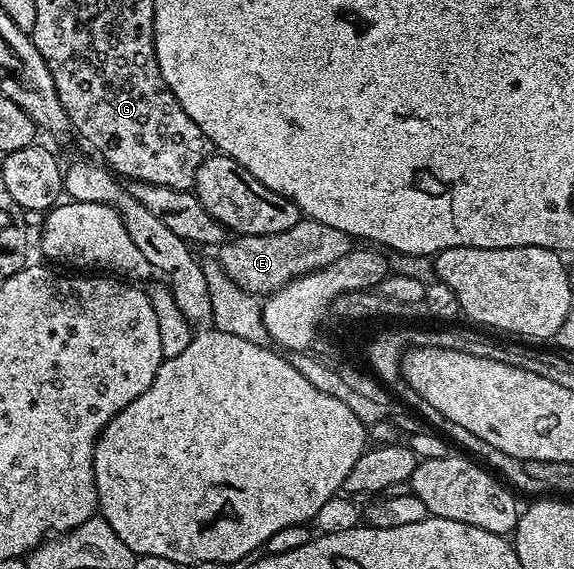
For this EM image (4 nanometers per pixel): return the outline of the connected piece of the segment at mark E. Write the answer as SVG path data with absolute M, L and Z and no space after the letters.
M302 217L291 229L283 229L283 233L267 233L266 235L239 235L226 238L220 247L216 248L215 258L217 264L224 269L227 277L239 289L258 297L268 297L274 291L285 286L299 275L309 274L311 271L321 270L339 257L346 256L347 252L355 247L353 236L343 233L343 229L331 229L331 225L323 225L323 221L315 221Z

